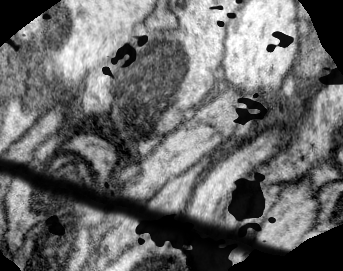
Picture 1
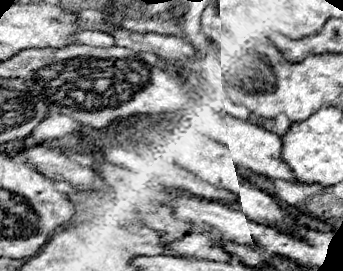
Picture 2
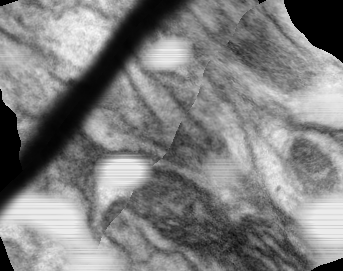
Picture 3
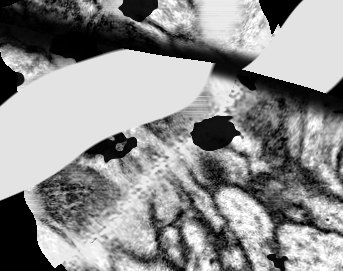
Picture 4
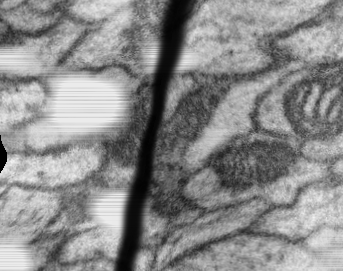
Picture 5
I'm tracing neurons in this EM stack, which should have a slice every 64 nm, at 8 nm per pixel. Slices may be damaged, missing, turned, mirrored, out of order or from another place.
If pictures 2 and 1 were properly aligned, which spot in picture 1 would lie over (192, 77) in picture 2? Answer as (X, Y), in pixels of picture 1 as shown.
(91, 120)

